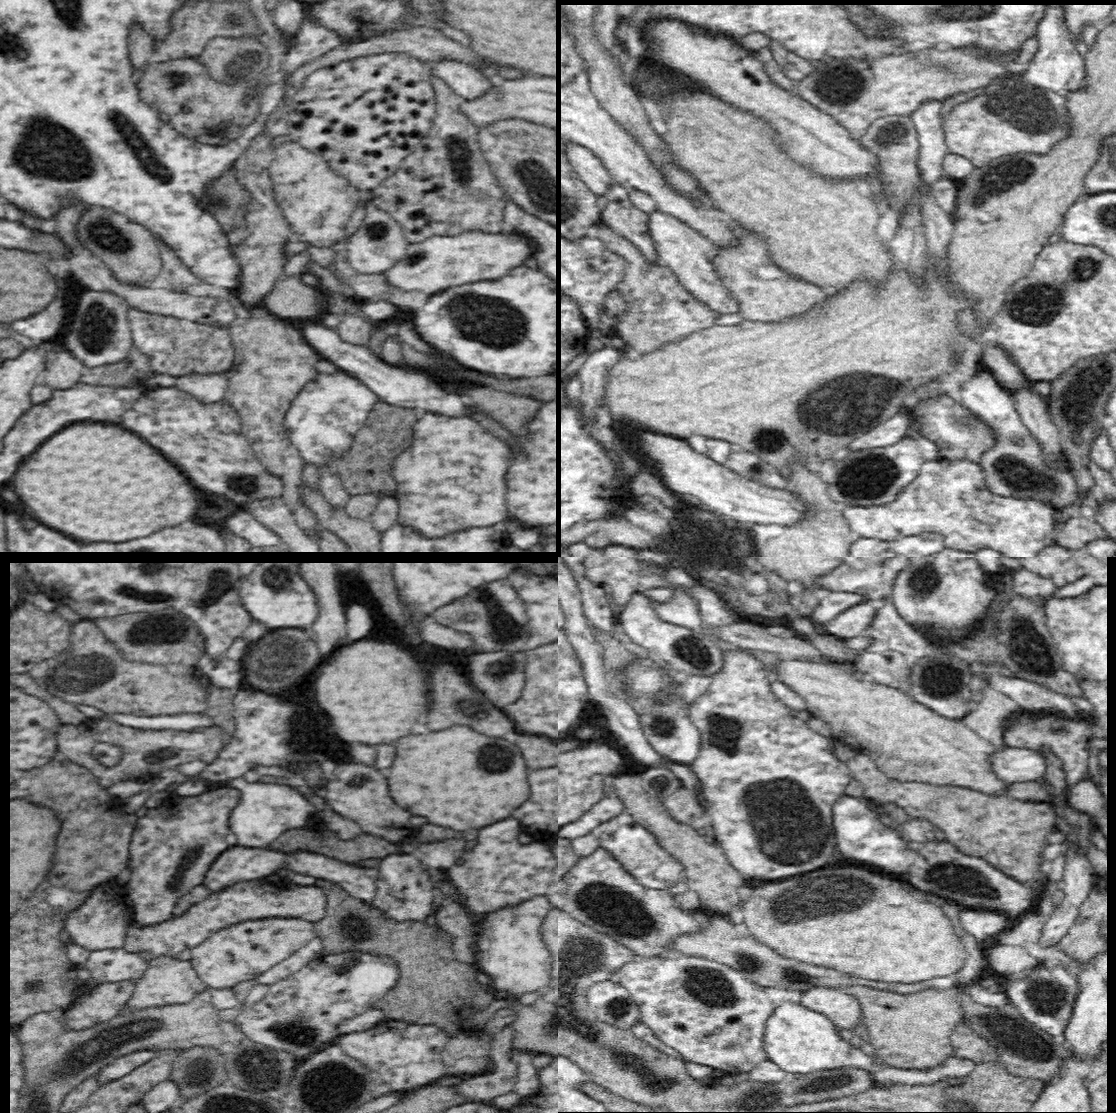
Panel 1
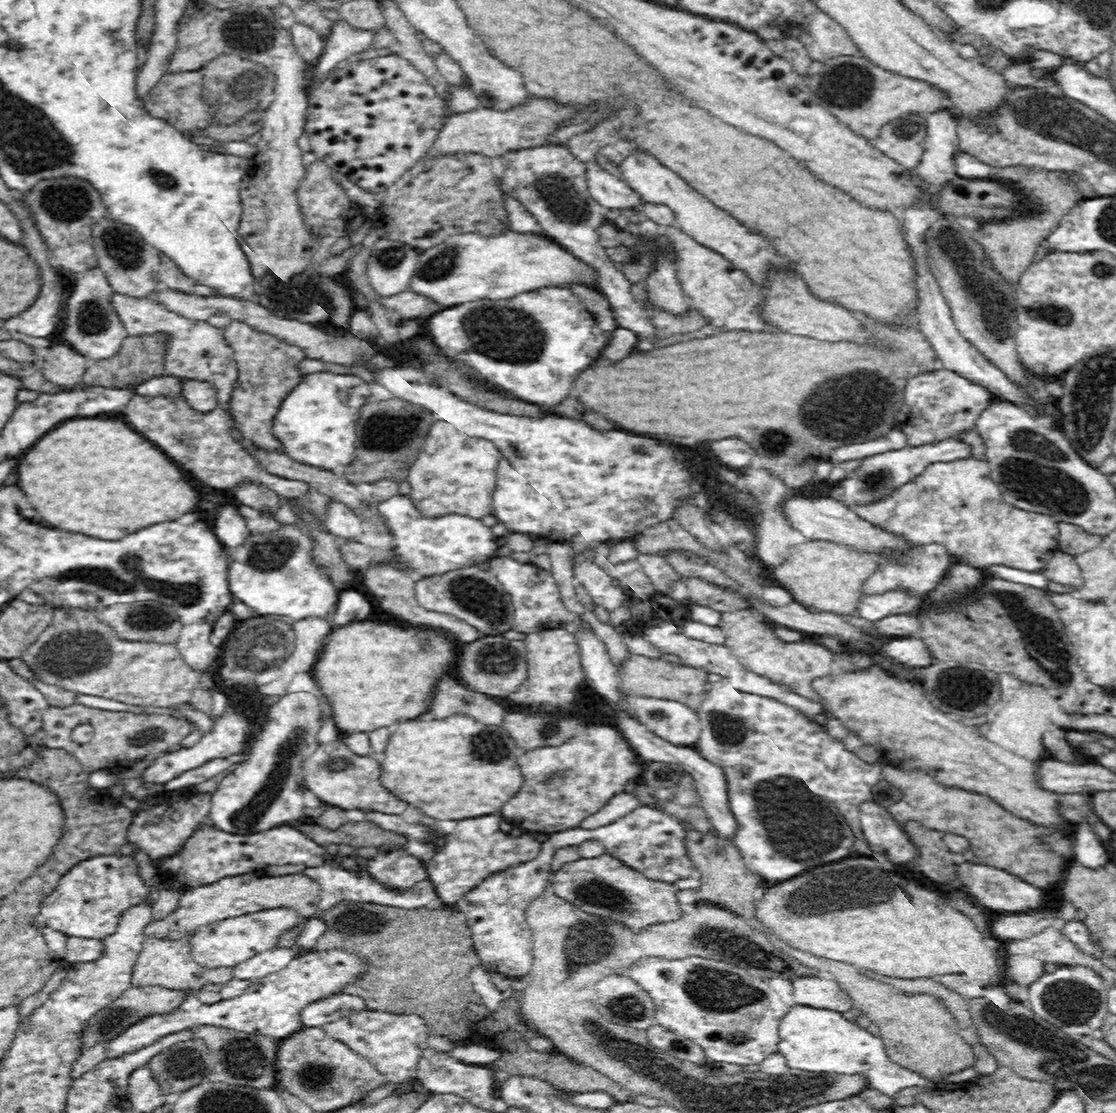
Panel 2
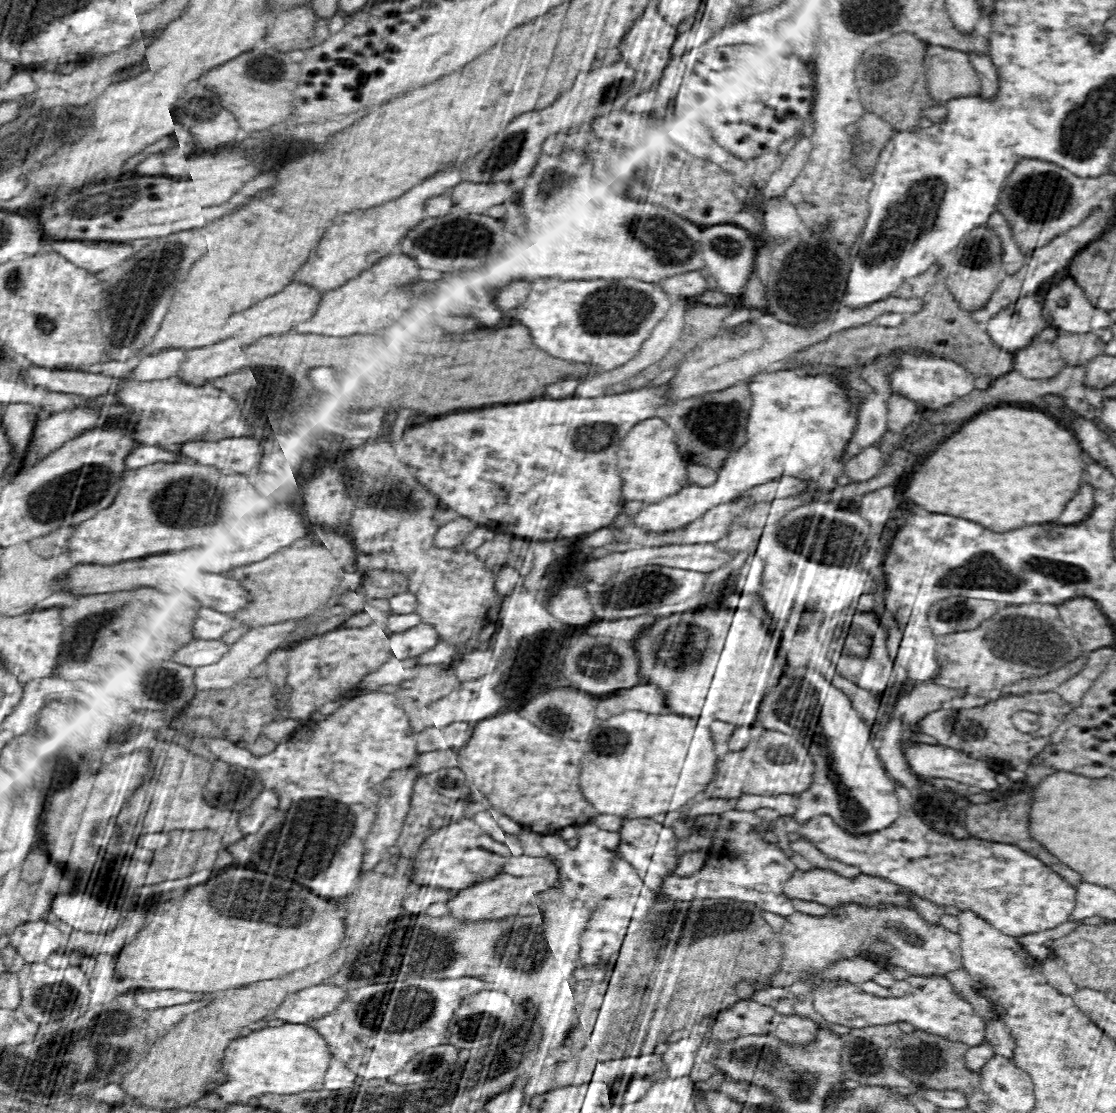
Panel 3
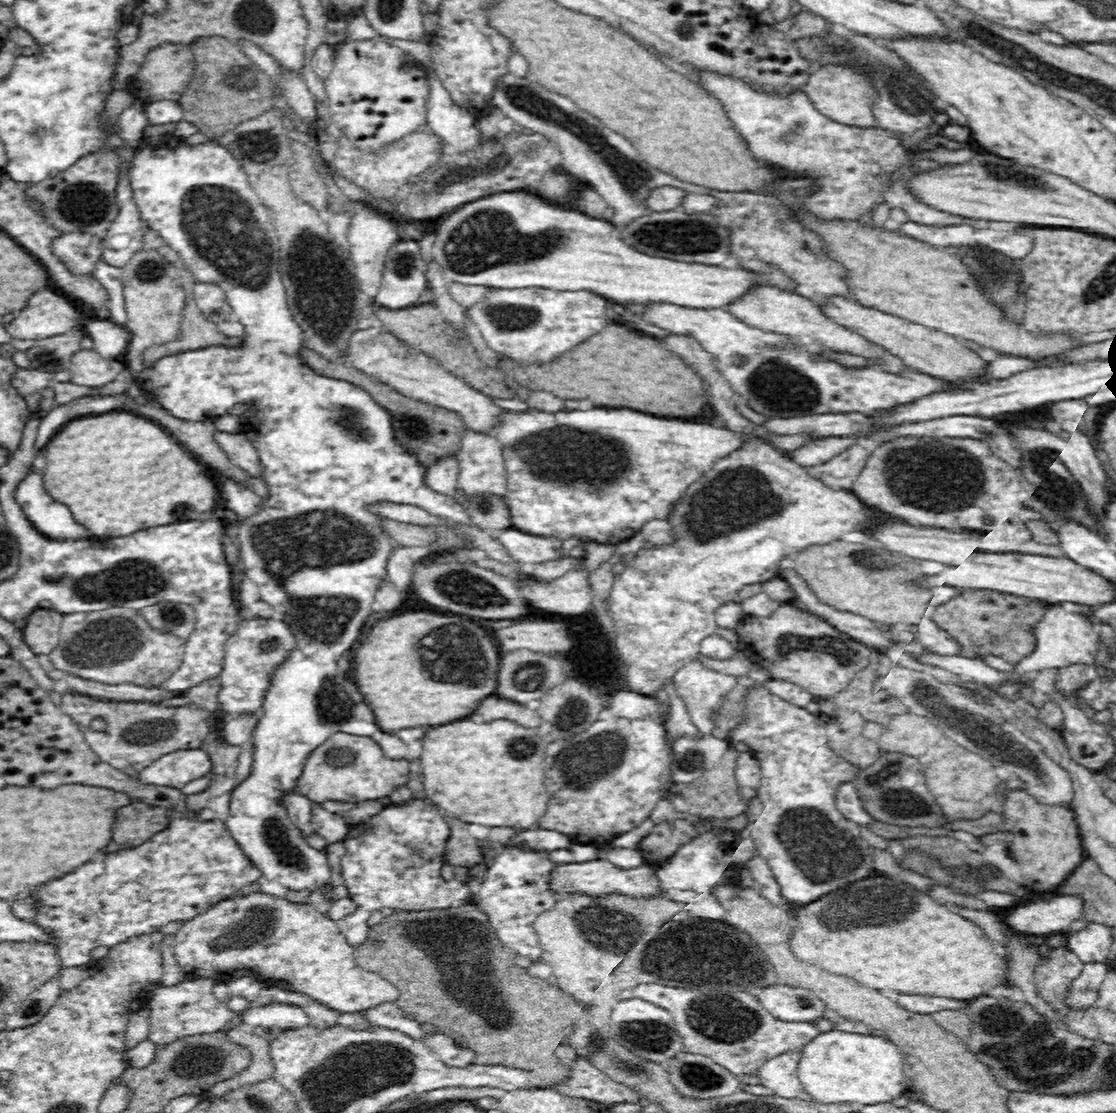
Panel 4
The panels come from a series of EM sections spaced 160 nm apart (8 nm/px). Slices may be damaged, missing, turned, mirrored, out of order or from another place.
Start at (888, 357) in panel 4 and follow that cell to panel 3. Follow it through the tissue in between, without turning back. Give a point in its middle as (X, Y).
(375, 299)

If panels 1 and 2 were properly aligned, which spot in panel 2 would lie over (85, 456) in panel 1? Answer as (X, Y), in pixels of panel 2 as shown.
(81, 453)

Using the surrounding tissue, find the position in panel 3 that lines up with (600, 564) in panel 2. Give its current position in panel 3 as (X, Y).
(509, 558)

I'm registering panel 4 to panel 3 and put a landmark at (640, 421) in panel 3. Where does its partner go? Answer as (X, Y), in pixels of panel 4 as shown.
(483, 426)

